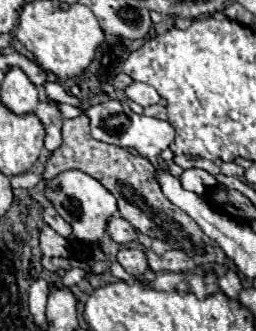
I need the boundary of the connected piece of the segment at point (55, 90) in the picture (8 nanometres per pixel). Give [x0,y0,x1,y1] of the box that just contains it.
[44,81,80,105]

